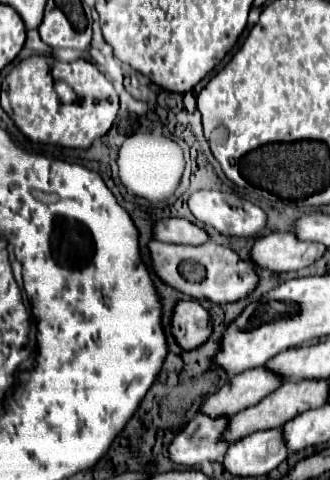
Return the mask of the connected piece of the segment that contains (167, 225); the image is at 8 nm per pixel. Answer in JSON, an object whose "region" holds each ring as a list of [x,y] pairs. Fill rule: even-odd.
{"region":[[[167,218],[167,220],[161,220],[155,224],[153,238],[161,240],[161,242],[197,246],[197,244],[205,244],[209,240],[209,234],[185,218]]]}

